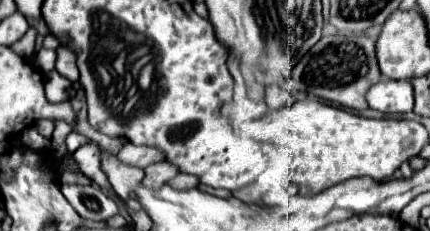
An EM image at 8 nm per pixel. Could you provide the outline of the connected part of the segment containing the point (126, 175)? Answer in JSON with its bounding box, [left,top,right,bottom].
[102,154,142,200]

